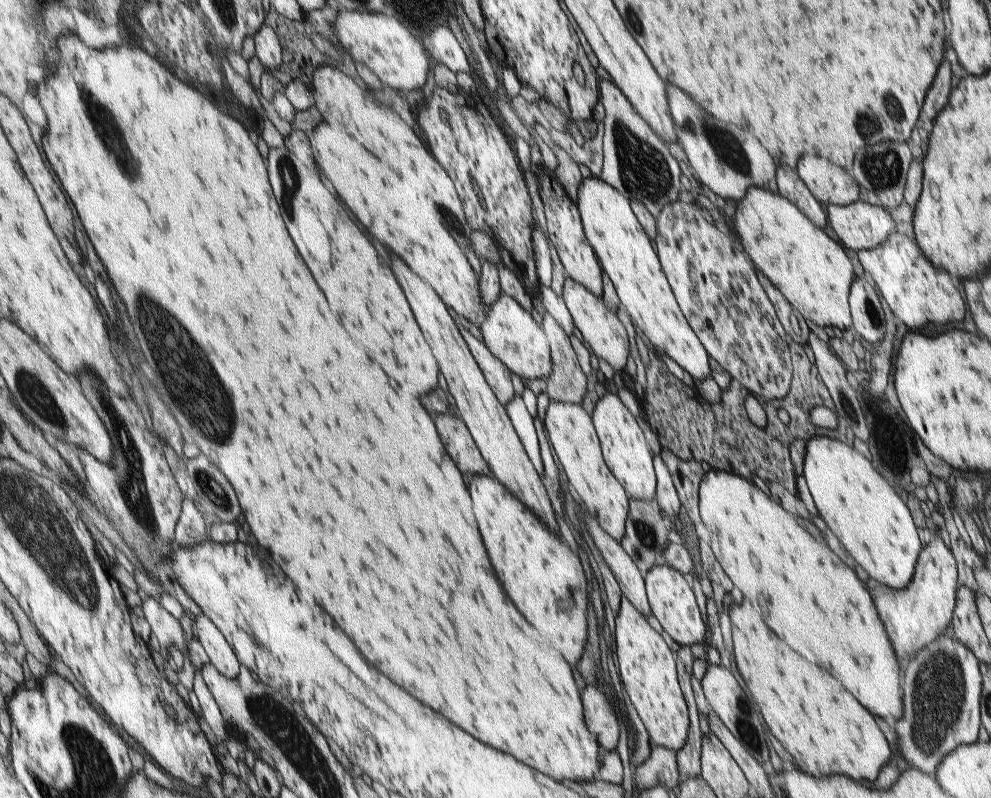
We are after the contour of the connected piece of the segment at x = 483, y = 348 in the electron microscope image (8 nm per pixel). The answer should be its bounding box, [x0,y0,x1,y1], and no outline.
[459,325,514,406]

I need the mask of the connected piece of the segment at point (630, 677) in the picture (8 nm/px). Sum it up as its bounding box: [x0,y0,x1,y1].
[609,595,690,752]

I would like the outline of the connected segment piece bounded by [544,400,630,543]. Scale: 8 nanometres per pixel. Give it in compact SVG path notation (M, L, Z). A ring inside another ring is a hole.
M551 400L544 421L548 440L566 472L569 484L572 484L574 490L580 495L587 512L598 520L598 524L614 540L620 543L625 533L630 498L622 488L622 484L612 476L608 465L604 464L598 436L594 432L588 412L578 404Z

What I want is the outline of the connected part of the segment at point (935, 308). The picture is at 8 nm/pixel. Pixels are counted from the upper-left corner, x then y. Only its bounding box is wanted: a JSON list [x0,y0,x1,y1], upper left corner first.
[857,232,966,333]

